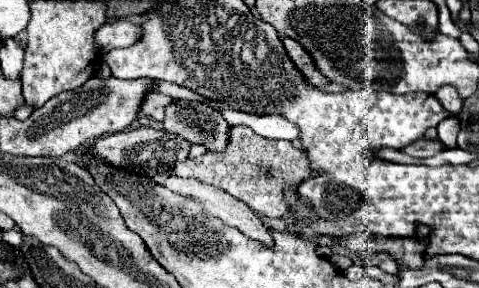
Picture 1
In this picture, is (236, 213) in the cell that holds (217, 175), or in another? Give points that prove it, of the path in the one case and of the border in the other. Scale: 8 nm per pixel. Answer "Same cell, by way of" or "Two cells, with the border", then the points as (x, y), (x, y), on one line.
Two cells, with the border (172, 173), (180, 178), (193, 178), (204, 184), (221, 188), (230, 196), (236, 198), (236, 200), (247, 204), (257, 214), (257, 217), (262, 219)

